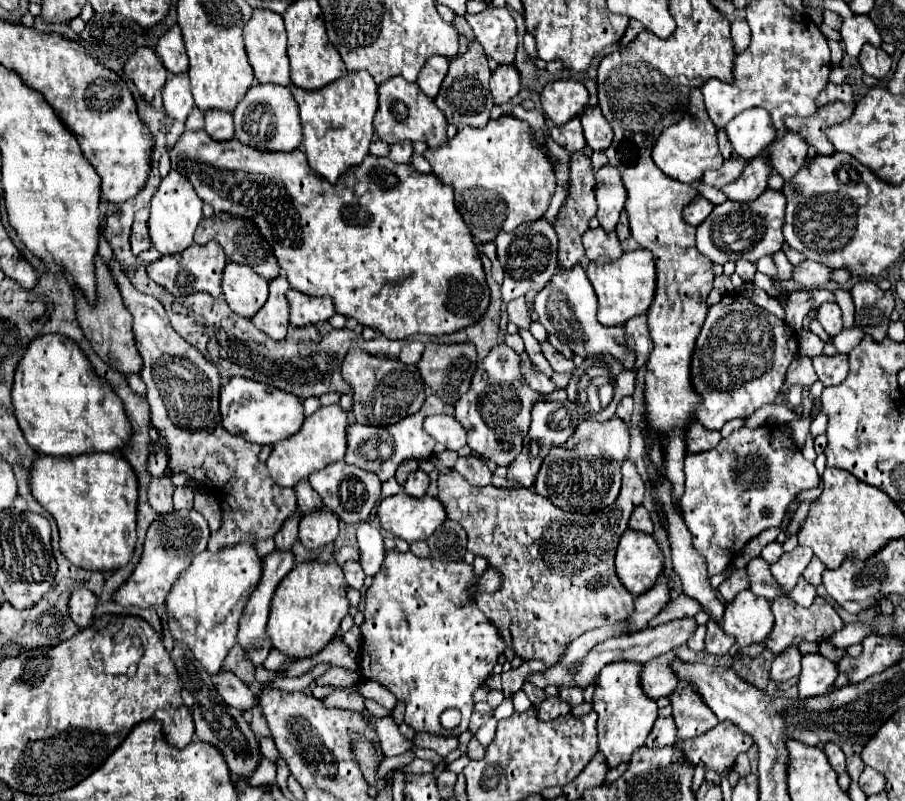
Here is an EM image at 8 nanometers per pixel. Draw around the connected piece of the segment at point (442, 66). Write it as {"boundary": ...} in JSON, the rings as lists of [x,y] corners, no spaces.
{"boundary":[[[432,56],[424,64],[424,68],[420,70],[420,76],[418,76],[416,84],[420,86],[420,90],[428,98],[436,98],[436,94],[440,90],[440,84],[442,84],[442,78],[446,76],[446,70],[448,70],[448,60],[442,58],[442,56]]]}

